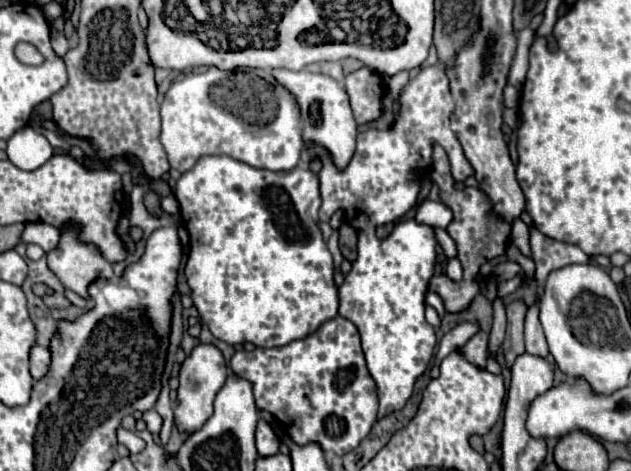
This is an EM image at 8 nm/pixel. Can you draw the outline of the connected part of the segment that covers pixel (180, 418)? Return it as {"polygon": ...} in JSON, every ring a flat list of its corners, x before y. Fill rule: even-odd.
{"polygon":[[198,345,190,357,182,363,180,369,180,387,178,387,178,407,174,409,174,423,180,433,192,435,196,433,212,415,212,401,220,387,228,377,228,367,218,347,214,345],[188,383,196,385,196,389,188,389]]}

